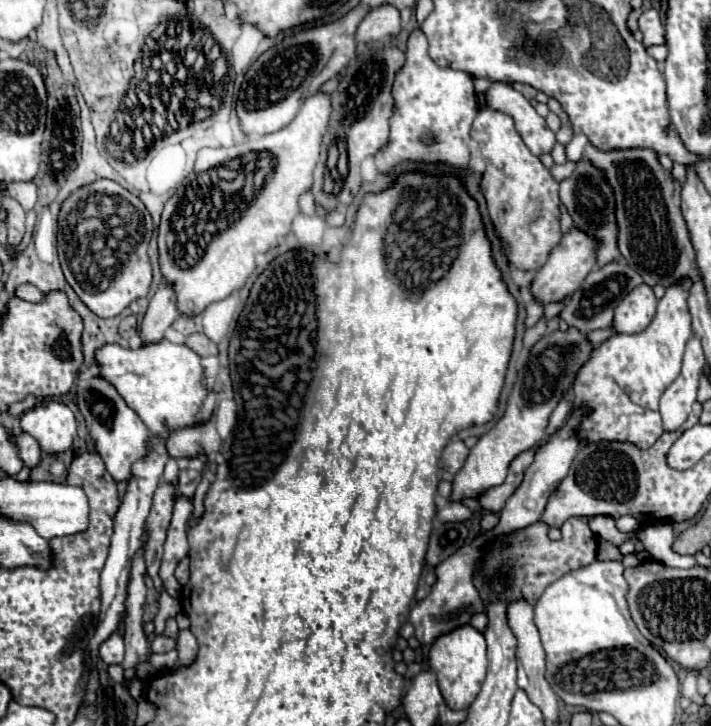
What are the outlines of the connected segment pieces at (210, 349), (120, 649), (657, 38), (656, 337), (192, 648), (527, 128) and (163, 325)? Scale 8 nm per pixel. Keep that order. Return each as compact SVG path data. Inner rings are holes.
M190 334L186 338L186 346L192 348L200 356L212 356L218 354L218 346L206 336L206 334Z
M112 634L102 646L100 646L100 658L110 664L120 664L124 658L124 640L120 634Z
M652 8L652 10L642 12L638 24L640 24L640 30L644 34L644 44L664 44L666 30L664 30L664 24L662 24L658 10Z
M680 278L658 300L658 314L646 330L638 334L614 334L592 352L592 362L580 370L574 382L574 406L592 406L592 414L580 426L582 444L618 440L648 448L662 436L658 400L680 374L684 346L694 334L688 312L690 288L692 280Z
M180 630L180 636L178 636L178 654L180 654L180 666L186 668L190 666L194 660L196 660L196 654L198 654L198 642L194 638L194 634L190 630Z
M494 82L486 92L486 100L488 100L488 106L492 106L494 110L504 110L512 114L516 122L516 130L520 132L520 136L524 138L524 144L530 148L532 154L542 156L552 152L556 144L554 132L546 126L544 118L536 114L532 104L520 92L516 92L508 84Z
M162 284L156 290L144 314L144 320L140 324L140 338L144 346L160 342L164 338L166 328L170 328L170 324L176 320L178 310L174 306L174 300L176 300L176 294L170 286Z

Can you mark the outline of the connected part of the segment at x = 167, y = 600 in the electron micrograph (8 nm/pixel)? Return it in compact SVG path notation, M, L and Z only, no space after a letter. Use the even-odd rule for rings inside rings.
M163 588L159 597L159 610L154 618L155 634L160 635L164 632L166 621L169 618L174 618L182 611L182 607L178 600L171 597Z

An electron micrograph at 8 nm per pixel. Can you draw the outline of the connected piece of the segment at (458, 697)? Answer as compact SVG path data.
M470 624L458 626L448 634L442 634L434 640L428 652L428 662L430 668L438 676L438 686L452 710L464 710L468 708L468 702L476 698L480 692L480 686L486 678L486 668L488 668L488 658L486 658L486 640L480 630L476 630Z

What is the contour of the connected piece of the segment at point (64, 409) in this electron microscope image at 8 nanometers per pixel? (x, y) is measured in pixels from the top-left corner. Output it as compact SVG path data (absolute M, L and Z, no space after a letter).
M50 400L44 402L44 406L34 406L22 414L22 430L32 434L44 452L60 454L72 446L76 418L66 404Z

